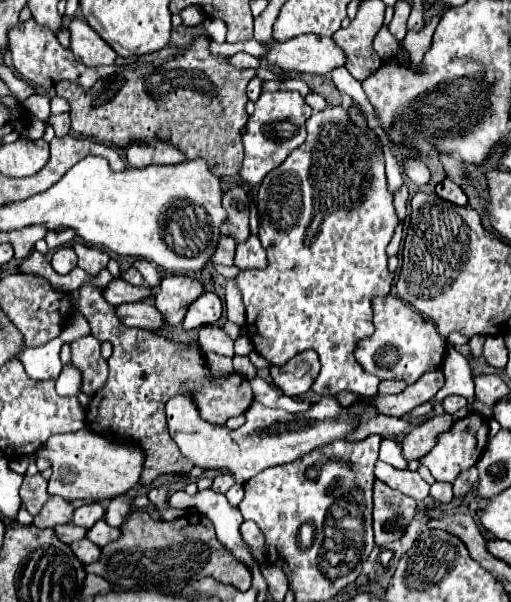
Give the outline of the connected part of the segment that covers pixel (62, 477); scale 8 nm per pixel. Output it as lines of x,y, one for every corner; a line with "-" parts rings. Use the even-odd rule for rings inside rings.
86,428
72,434
56,434
36,452
38,458
46,458
52,462
52,478
48,482
48,492
58,494
66,500
90,500
102,502
112,500
120,494
126,494
140,482
144,450
138,446
122,446
114,442
106,442
96,432
88,432

